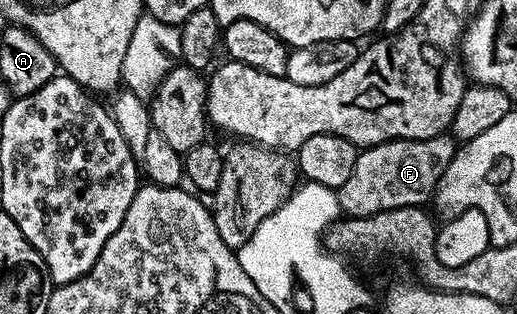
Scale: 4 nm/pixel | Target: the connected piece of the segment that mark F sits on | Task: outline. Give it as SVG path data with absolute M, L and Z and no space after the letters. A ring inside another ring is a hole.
M449 133L438 134L428 140L392 140L381 142L378 146L365 147L352 168L352 176L348 176L348 180L344 180L344 184L336 192L339 211L351 218L367 218L373 214L388 212L392 208L425 207L433 199L440 176L444 176L455 149L455 139Z

